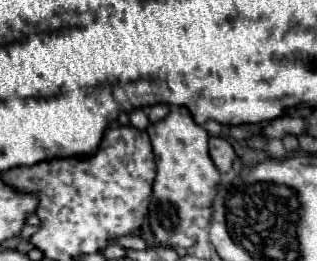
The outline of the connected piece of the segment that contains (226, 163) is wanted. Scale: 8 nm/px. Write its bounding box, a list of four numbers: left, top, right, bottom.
[209,138,235,172]

